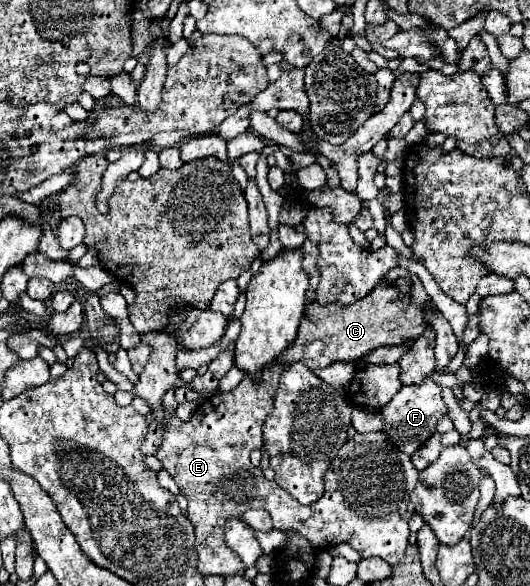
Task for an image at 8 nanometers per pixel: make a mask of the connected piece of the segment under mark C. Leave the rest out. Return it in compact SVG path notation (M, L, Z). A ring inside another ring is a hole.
M381 283L375 287L365 299L353 303L353 305L339 305L329 303L321 307L319 303L309 303L305 317L301 321L301 331L295 339L295 343L283 351L277 361L281 363L297 363L301 361L309 369L321 369L335 361L359 361L369 351L385 345L397 345L403 339L417 339L421 331L427 327L423 321L423 309L421 305L413 305L409 301L409 295L399 299L399 289L395 285ZM313 341L323 343L323 351L311 359L305 355L305 347Z

